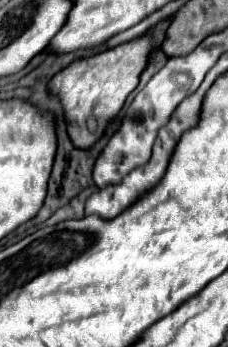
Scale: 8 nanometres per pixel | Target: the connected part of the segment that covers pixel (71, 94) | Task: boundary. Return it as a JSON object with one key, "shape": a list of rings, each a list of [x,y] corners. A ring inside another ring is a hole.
{"shape":[[[173,16],[165,18],[161,24],[149,28],[145,34],[125,44],[119,44],[89,58],[73,60],[65,70],[53,76],[53,80],[49,82],[49,92],[59,96],[65,110],[69,138],[77,148],[91,148],[103,136],[107,120],[111,120],[123,108],[125,98],[137,88],[139,76],[147,68],[151,52],[161,48],[171,20]]]}

